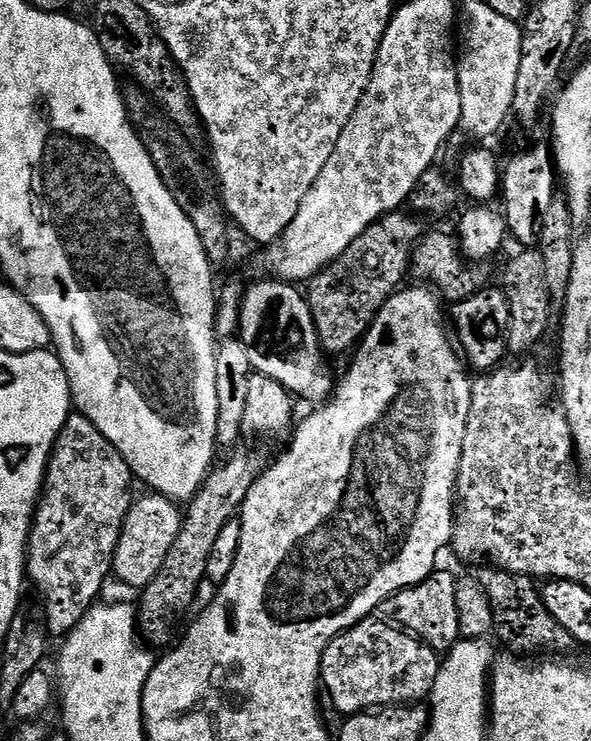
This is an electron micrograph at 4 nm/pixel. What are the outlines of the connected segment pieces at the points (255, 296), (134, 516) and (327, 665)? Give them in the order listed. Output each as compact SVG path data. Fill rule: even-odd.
M273 280L260 282L248 292L245 291L243 311L254 310L268 312L268 322L272 326L266 334L267 342L251 355L253 369L262 376L270 377L282 385L290 394L302 396L306 400L323 401L332 381L322 368L323 349L316 327L313 324L313 314L309 308L308 299L298 292L295 285ZM326 394L326 395L325 395Z
M148 494L145 500L137 499L128 510L116 553L112 555L112 572L128 588L143 590L162 570L166 556L179 536L182 512L173 501L158 494Z
M379 618L359 620L353 628L347 628L335 636L326 646L320 660L319 683L328 691L332 704L341 712L341 717L358 716L364 712L383 710L393 706L411 706L427 701L440 673L441 657L429 644L418 640L401 629L385 624Z

